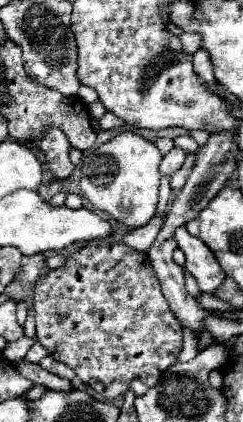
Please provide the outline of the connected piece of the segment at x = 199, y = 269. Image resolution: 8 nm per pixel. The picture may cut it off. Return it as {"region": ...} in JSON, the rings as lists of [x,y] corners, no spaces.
{"region":[[[186,227],[176,229],[176,241],[186,255],[186,271],[196,279],[198,289],[202,293],[214,293],[226,277],[214,253],[198,237],[192,237]]]}

